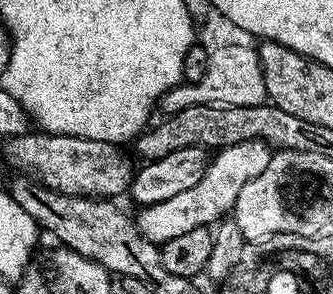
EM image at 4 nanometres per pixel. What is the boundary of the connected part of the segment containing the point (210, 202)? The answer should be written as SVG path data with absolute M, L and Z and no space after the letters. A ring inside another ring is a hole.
M245 141L224 146L211 156L208 171L204 171L204 179L200 179L200 183L180 195L172 195L172 199L164 199L164 203L139 208L136 213L138 230L161 247L168 239L176 239L176 235L213 226L233 210L240 191L244 191L244 183L252 183L252 179L256 179L256 175L268 167L271 156L271 146L265 141Z

